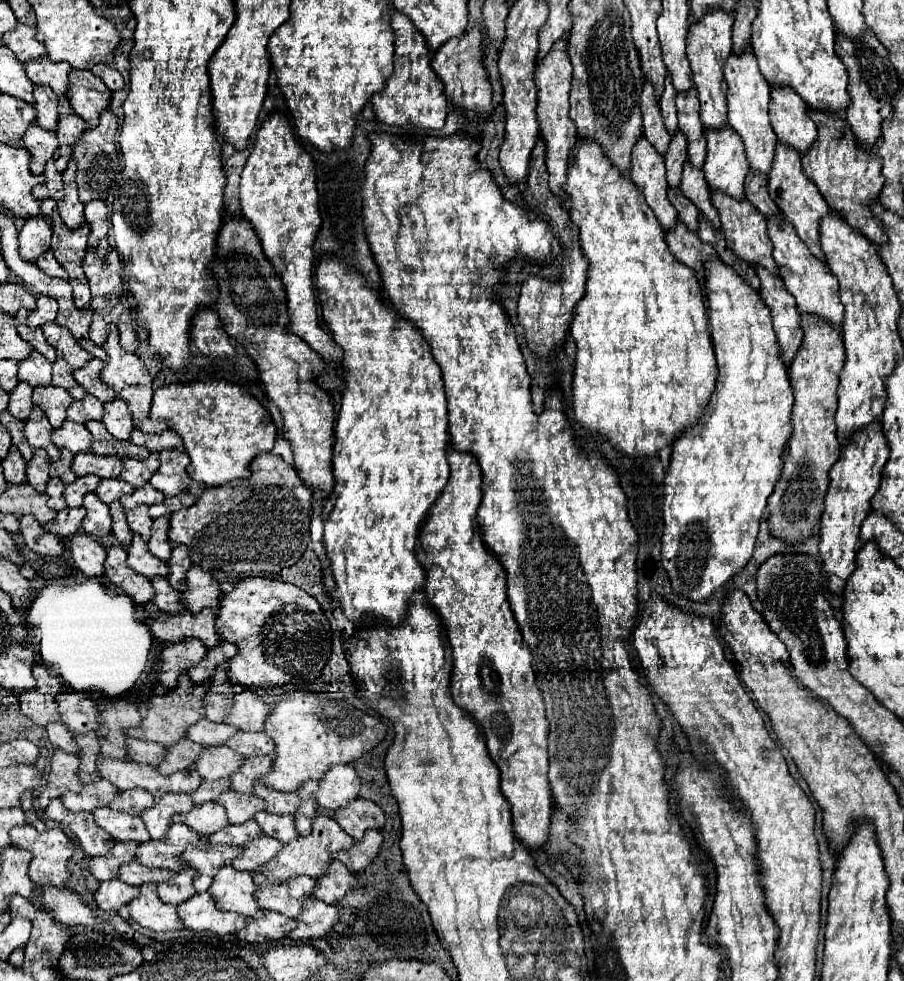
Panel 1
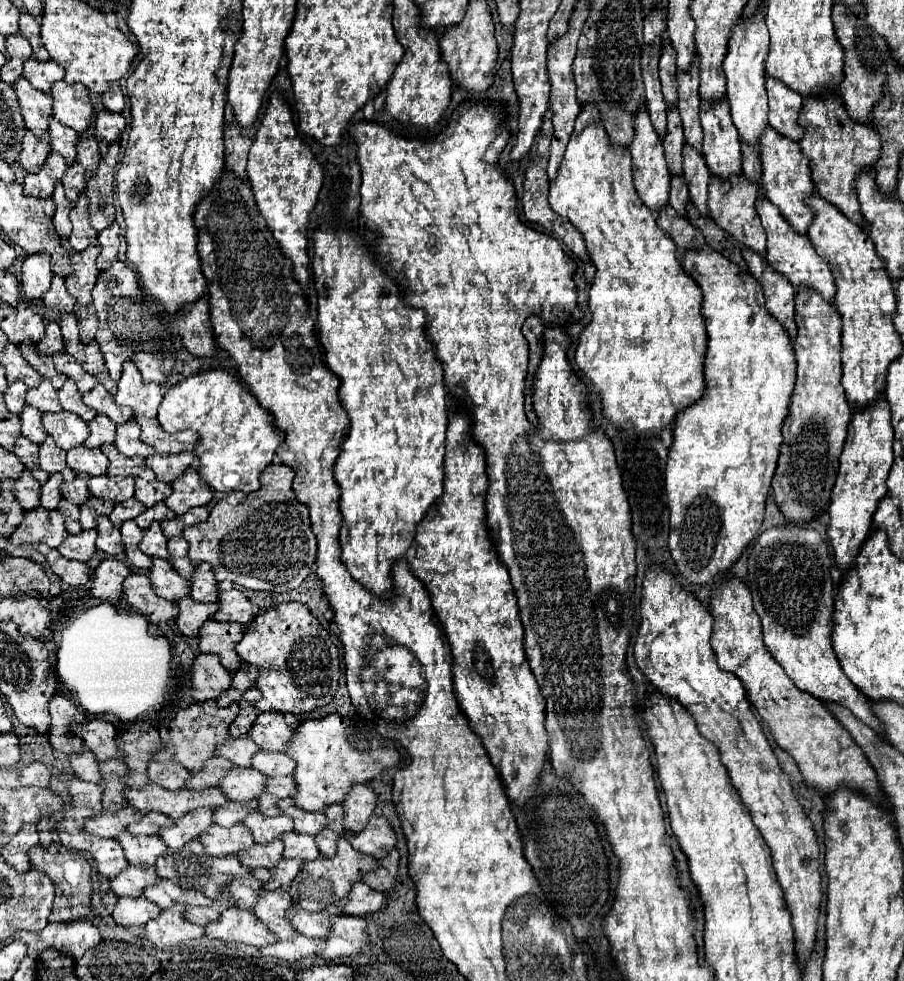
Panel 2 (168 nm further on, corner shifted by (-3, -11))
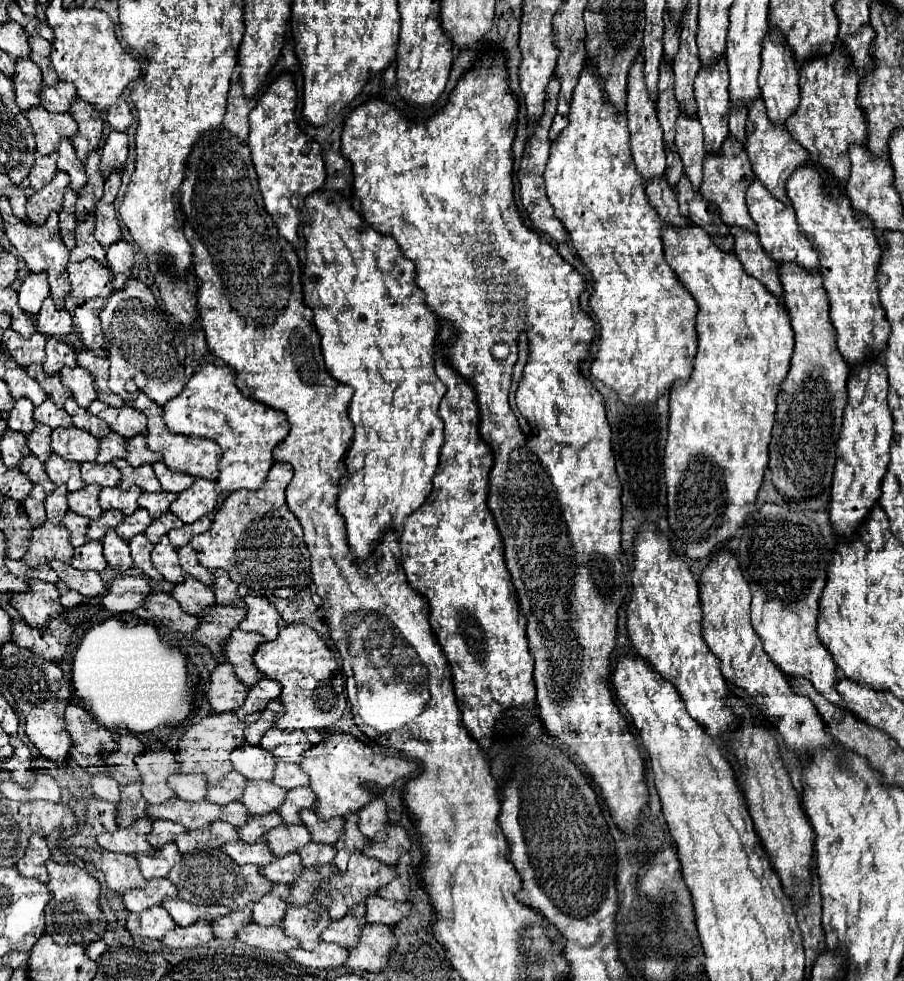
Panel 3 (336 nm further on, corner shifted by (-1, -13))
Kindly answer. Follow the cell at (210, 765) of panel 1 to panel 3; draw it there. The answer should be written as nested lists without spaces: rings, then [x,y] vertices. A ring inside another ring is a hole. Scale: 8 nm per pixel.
[[[247,781],[241,803],[251,815],[263,815],[269,811],[277,811],[285,799],[285,793],[287,791],[277,787],[273,781]]]

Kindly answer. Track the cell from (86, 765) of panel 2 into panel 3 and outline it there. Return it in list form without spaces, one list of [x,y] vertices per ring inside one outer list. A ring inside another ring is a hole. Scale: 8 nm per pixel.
[[[97,773],[91,777],[91,789],[97,797],[105,799],[105,801],[113,801],[117,803],[119,801],[119,785],[113,777],[109,775],[103,775],[103,773]]]

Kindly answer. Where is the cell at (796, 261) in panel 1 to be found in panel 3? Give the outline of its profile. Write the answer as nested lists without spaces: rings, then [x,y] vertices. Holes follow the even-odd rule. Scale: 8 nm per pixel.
[[[753,181],[747,191],[747,207],[749,207],[753,221],[757,223],[757,235],[759,235],[761,247],[765,249],[765,253],[769,253],[769,257],[773,257],[773,261],[777,261],[779,265],[793,263],[805,271],[819,269],[819,255],[811,247],[809,239],[805,239],[805,235],[799,233],[795,211],[791,205],[783,205],[769,191],[765,191],[765,187],[759,181]]]

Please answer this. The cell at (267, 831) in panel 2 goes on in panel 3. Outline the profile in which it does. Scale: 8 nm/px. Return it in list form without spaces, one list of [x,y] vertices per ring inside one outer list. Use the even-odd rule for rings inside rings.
[[[283,823],[279,827],[273,827],[273,831],[267,831],[263,835],[263,839],[269,843],[269,849],[273,851],[275,857],[297,851],[299,847],[303,847],[311,841],[309,831],[303,827],[303,823],[297,823],[297,825]]]

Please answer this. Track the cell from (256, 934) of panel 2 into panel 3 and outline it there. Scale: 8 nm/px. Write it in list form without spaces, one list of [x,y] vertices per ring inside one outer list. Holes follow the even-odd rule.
[[[255,923],[245,925],[237,933],[237,939],[243,941],[243,943],[249,943],[251,947],[269,949],[269,951],[287,951],[287,949],[299,947],[297,939],[283,935],[281,927],[261,927],[261,925],[255,925]]]

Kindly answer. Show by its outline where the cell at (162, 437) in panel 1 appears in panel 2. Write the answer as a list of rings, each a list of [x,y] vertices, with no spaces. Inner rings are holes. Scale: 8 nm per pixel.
[[[179,453],[179,455],[151,455],[147,457],[147,467],[155,471],[159,481],[173,483],[177,477],[185,473],[185,469],[191,465],[193,453]]]

